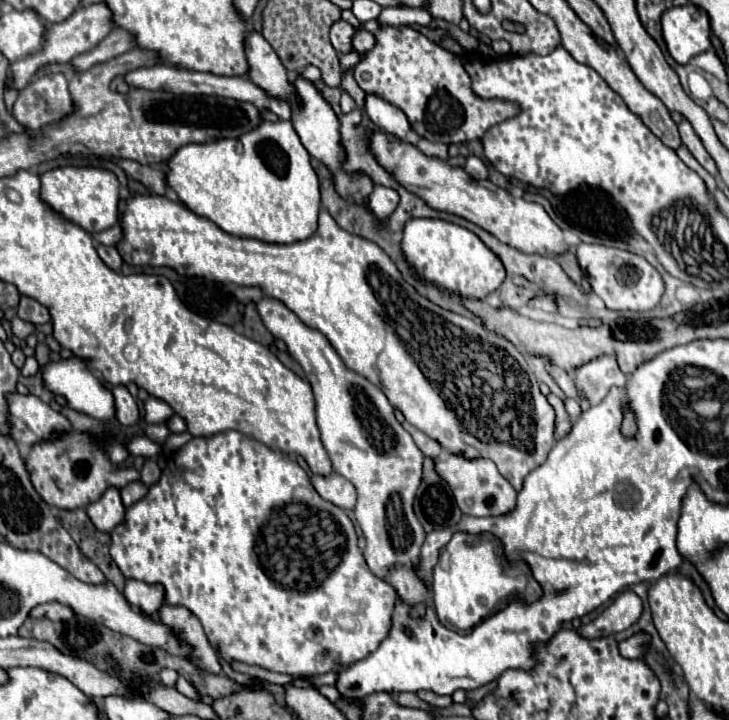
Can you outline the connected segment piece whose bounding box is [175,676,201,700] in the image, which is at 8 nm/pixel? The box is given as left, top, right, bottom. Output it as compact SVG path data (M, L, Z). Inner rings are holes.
M179 676L179 678L177 678L175 688L177 688L181 694L185 694L187 698L191 698L191 700L199 700L199 698L201 698L201 696L197 694L197 690L195 690L195 688L193 688L193 686L183 678L183 676Z

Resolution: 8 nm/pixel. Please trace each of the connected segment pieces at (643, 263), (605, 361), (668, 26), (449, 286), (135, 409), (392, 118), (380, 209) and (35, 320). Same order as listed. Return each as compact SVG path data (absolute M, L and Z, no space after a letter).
M579 244L575 252L581 270L587 274L589 284L593 286L593 292L605 302L609 310L645 312L659 304L665 284L661 274L643 256L601 244Z
M601 356L573 374L579 382L579 394L587 396L591 404L599 404L611 388L621 388L627 384L627 376L621 374L615 356Z
M695 4L665 10L661 24L667 50L679 64L687 64L693 56L711 48L709 14Z
M411 218L405 224L401 248L421 278L467 298L483 300L505 280L505 268L501 260L481 242L477 234L439 218Z
M115 386L113 388L115 404L117 404L117 420L123 426L133 426L139 422L139 404L137 400L129 394L125 386Z
M367 94L367 100L365 100L365 114L371 118L371 122L397 136L397 138L405 138L409 132L411 132L411 126L409 126L409 120L405 118L405 112L399 110L397 106L385 102L383 98L375 96L375 94Z
M377 184L369 196L369 208L381 220L389 218L393 214L393 210L397 208L397 204L399 204L397 190L381 186L381 184Z
M21 296L21 304L17 308L17 316L21 320L27 320L27 322L35 324L35 326L41 326L41 324L51 322L49 310L45 306L41 306L37 300L27 298L27 296Z

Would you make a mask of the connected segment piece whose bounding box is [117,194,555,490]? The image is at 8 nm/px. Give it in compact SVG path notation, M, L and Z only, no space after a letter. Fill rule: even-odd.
M157 194L129 196L121 200L119 210L123 214L123 240L117 250L127 264L169 266L183 276L263 288L265 296L281 300L307 326L323 332L351 370L379 386L389 402L403 412L407 422L439 442L449 454L463 454L467 460L489 458L501 476L515 490L521 490L525 476L545 462L553 448L555 410L541 394L525 356L509 340L487 332L479 322L443 310L421 296L405 282L397 266L375 242L341 230L327 210L319 212L317 232L293 244L267 244L255 238L227 234L211 220Z

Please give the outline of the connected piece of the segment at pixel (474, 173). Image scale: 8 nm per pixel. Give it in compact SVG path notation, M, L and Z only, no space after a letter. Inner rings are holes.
M467 156L463 170L465 170L471 178L475 178L475 180L487 180L487 166L485 166L485 162L483 162L481 158L477 158L477 156Z

